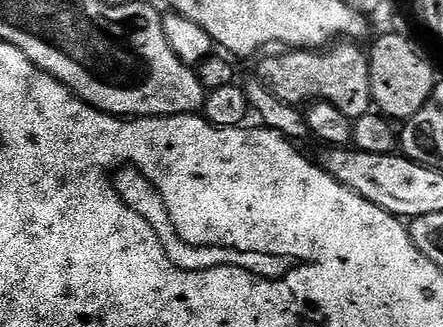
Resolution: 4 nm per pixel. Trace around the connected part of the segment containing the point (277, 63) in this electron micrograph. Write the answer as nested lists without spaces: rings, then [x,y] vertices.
[[[336,41],[323,49],[288,49],[283,53],[285,55],[272,55],[269,59],[264,59],[260,63],[260,75],[258,75],[259,82],[263,83],[268,90],[274,93],[274,97],[278,97],[283,103],[290,103],[293,105],[311,105],[317,101],[322,103],[329,103],[338,109],[342,109],[342,113],[346,113],[346,117],[350,120],[355,120],[358,117],[369,114],[373,110],[374,104],[372,102],[372,86],[370,85],[370,69],[368,68],[368,55],[365,52],[360,52],[355,42],[352,41]]]

